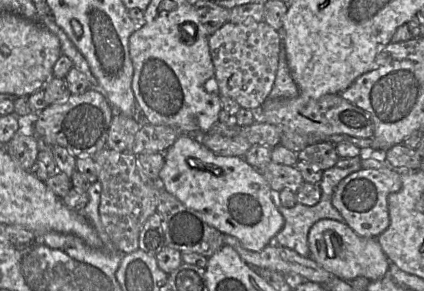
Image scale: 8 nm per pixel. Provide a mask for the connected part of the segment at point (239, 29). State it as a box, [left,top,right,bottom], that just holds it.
[208,22,281,110]

